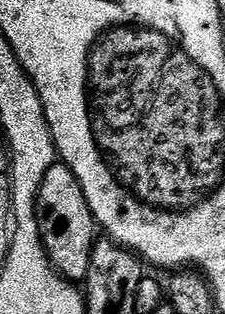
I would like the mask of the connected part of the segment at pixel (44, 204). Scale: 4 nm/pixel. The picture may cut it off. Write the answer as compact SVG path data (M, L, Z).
M63 162L52 164L50 170L46 170L46 174L42 178L42 186L36 195L36 221L40 227L40 237L52 267L69 282L87 281L92 246L98 239L98 225L86 202L86 194L82 194L82 186L78 186L78 178L74 178L74 170L70 170Z

